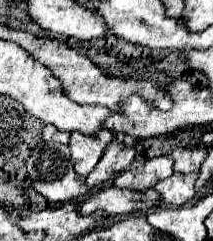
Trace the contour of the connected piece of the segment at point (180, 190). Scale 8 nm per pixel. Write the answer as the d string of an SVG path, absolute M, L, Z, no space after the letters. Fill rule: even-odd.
M173 172L169 178L157 182L153 186L159 194L159 200L167 206L183 206L195 196L195 180L197 174L177 174Z

